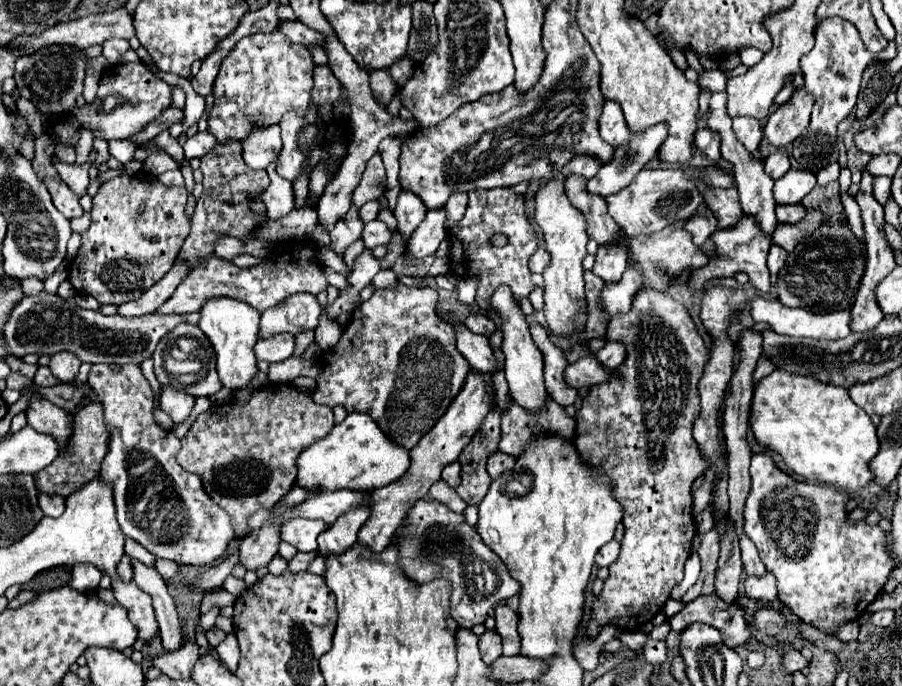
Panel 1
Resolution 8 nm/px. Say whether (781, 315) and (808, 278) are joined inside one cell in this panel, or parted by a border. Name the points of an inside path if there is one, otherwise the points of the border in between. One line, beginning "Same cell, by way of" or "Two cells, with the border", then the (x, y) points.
Two cells, with the border (777, 298), (780, 300), (780, 303), (788, 307), (802, 308), (817, 314), (827, 314), (827, 312), (847, 309)

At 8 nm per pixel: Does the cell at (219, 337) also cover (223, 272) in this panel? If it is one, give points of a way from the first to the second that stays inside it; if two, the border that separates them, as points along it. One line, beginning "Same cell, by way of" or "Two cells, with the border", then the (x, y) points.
Two cells, with the border (200, 312), (200, 309), (202, 309), (203, 304), (207, 300), (229, 297), (248, 303), (248, 305), (254, 307), (261, 314)

